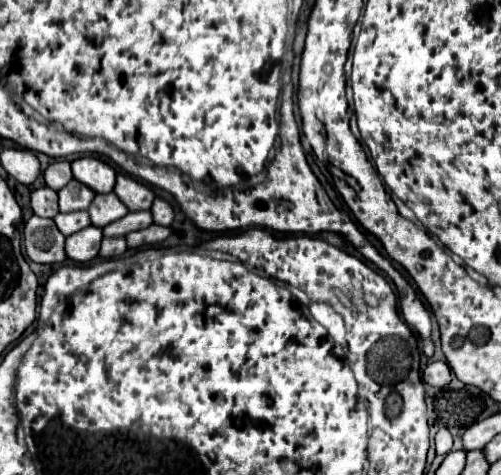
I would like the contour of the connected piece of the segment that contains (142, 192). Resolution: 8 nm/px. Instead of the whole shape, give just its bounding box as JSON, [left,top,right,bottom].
[113,174,155,212]

